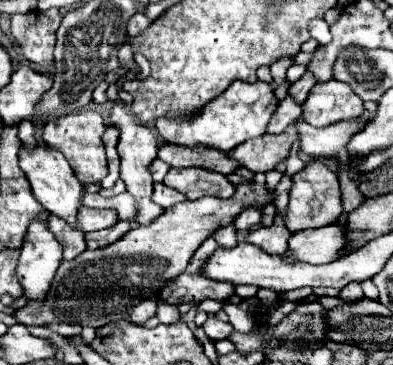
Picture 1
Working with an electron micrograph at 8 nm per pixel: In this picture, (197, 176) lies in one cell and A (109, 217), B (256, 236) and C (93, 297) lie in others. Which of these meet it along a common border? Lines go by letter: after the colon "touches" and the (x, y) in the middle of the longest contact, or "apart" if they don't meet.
A: apart
B: apart
C: touches (213, 196)

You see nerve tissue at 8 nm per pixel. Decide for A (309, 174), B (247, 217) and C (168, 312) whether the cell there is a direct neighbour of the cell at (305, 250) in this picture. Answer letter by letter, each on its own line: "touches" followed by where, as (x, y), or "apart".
A: touches (313, 228)
B: apart
C: apart

